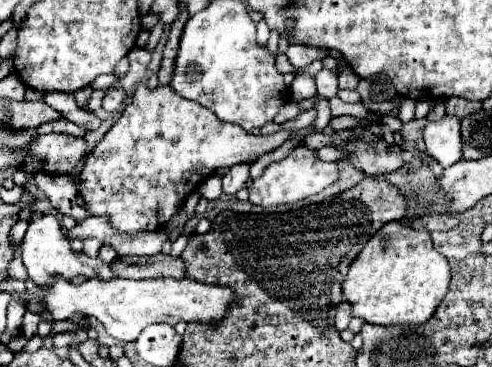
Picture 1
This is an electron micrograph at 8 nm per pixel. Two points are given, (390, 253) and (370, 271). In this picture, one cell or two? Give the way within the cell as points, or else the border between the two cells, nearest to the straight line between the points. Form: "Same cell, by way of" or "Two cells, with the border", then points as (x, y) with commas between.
Same cell, by way of (382, 265)

